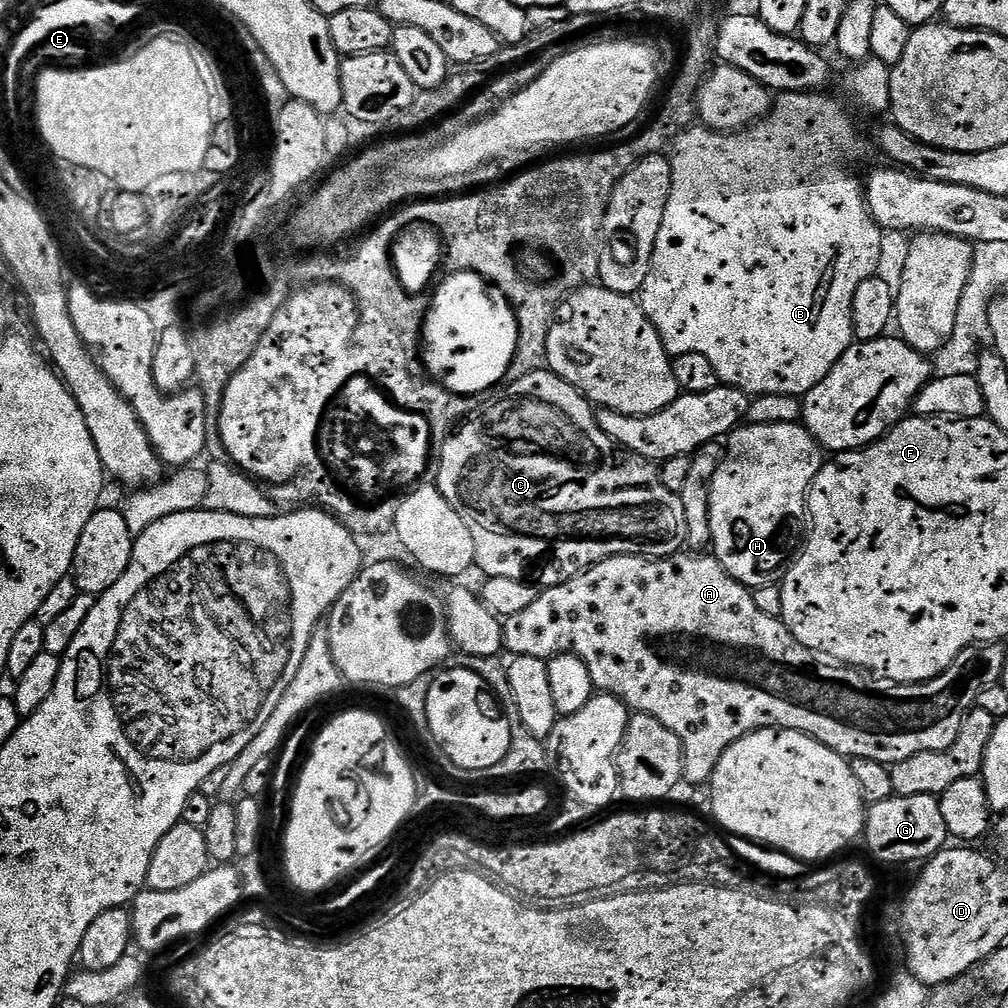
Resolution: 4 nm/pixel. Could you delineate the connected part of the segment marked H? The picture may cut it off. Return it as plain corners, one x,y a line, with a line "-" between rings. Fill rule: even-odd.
803,423
799,424
749,424
731,433
726,440
726,451
724,460
718,466
718,474
714,474
712,485
710,486
710,530
712,531
711,551
714,553
716,561
725,568
740,584
754,589
771,584
780,584
784,575
788,572
789,565
796,559
801,551
806,539
806,529
809,527
808,519
808,491
818,474
818,470
826,462
825,453
820,447
820,443
808,433

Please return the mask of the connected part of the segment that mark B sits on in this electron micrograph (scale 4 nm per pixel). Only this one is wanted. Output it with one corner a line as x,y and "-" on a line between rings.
786,92
786,93
783,93
783,94
780,94
780,95
777,95
777,96
776,96
776,97
775,97
775,100
774,100
774,103
773,103
773,106
772,106
772,111
771,111
771,112
769,112
769,113
768,113
768,115
767,115
767,116
765,116
765,117
764,117
764,119
763,119
763,120
758,120
758,121
756,121
756,123
755,123
755,124
753,124
753,125
751,125
751,126
749,126
749,127
747,127
747,128
745,128
745,129
743,129
743,130
741,130
741,131
739,131
739,132
713,132
713,131
712,131
712,129
711,129
711,128
706,128
706,127
703,127
703,126
693,126
693,127
691,127
691,128
689,128
689,129
688,129
688,131
687,131
687,132
684,132
684,133
683,133
683,134
681,134
681,135
680,135
680,139
679,139
679,140
677,140
677,141
675,141
675,144
674,144
674,149
675,149
675,148
676,148
676,153
674,153
674,154
673,154
673,153
671,153
671,156
670,156
670,159
671,159
671,161
672,161
672,185
671,185
671,186
670,186
670,198
669,198
669,199
668,199
668,201
667,201
667,202
666,202
666,214
665,214
665,215
664,215
664,217
663,217
663,218
662,218
662,230
658,230
658,242
654,242
654,258
653,258
653,259
652,259
652,261
651,261
651,262
650,262
650,274
646,274
646,282
645,282
645,283
644,283
644,284
643,284
643,285
642,285
642,286
641,286
641,287
640,287
640,290
639,290
639,293
638,293
638,299
639,299
639,301
640,301
640,308
641,308
641,310
643,310
643,311
644,311
644,313
645,313
645,314
646,314
646,318
650,318
650,322
651,322
651,323
652,323
652,325
653,325
653,326
655,326
655,327
656,327
656,329
657,329
657,330
658,330
658,334
659,334
659,335
660,335
660,337
661,337
661,338
662,338
662,342
663,342
663,343
664,343
664,348
665,348
665,349
666,349
666,351
667,351
667,352
668,352
668,354
669,354
669,356
671,356
671,357
673,357
673,356
681,356
681,355
682,355
682,354
702,354
702,355
703,355
703,356
705,356
705,357
706,357
706,359
708,359
708,361
710,361
710,362
711,362
711,364
713,364
713,366
714,366
714,370
718,370
718,378
719,378
719,379
720,379
720,383
721,383
721,385
724,385
724,386
727,386
727,387
730,387
730,388
737,388
737,389
738,389
738,390
742,390
742,391
743,391
743,392
744,392
744,393
746,393
746,395
747,395
747,396
748,396
748,397
750,397
750,398
755,398
755,397
758,397
758,396
765,396
765,395
766,395
766,394
786,394
786,395
787,395
787,396
799,396
799,397
801,397
801,398
803,398
803,396
805,396
805,395
806,395
806,393
807,393
807,392
809,392
809,391
810,391
810,390
814,390
814,386
818,386
818,382
822,382
822,378
826,378
826,374
830,374
830,370
831,370
831,369
832,369
832,367
833,367
833,366
835,366
835,365
836,365
836,363
837,363
837,362
838,362
838,358
842,358
842,354
843,354
843,353
844,353
844,352
845,352
845,351
846,351
846,349
848,349
848,348
851,348
851,347
852,347
852,345
853,345
853,343
854,343
854,337
853,337
853,334
852,334
852,307
853,307
853,306
854,306
854,293
856,293
856,291
858,291
858,286
862,286
862,282
866,282
866,278
870,278
870,277
871,277
871,276
874,276
874,275
877,275
877,272
878,272
878,270
879,270
879,268
878,268
878,262
879,262
879,259
880,259
880,257
881,257
881,251
882,251
882,242
883,242
883,238
884,238
884,235
885,235
885,233
884,233
884,232
883,232
883,231
882,231
882,230
881,230
881,229
880,229
880,227
879,227
879,226
877,226
877,225
876,225
876,223
875,223
875,222
874,222
874,218
873,218
873,217
872,217
872,216
871,216
871,214
870,214
870,213
869,213
869,212
868,212
868,201
867,201
867,200
865,200
865,199
864,199
864,184
863,184
863,183
862,183
862,180
861,180
861,177
860,177
860,180
859,180
859,178
858,178
858,177
856,177
856,176
855,176
855,174
854,174
854,173
852,173
852,164
856,164
856,163
858,163
858,162
859,162
859,160
860,160
860,159
862,159
862,158
863,158
863,156
864,156
864,151
866,151
866,150
867,150
867,148
868,148
868,144
867,144
867,142
866,142
866,141
864,141
864,140
863,140
863,138
862,138
862,137
860,137
860,132
859,132
859,130
858,130
858,129
856,129
856,124
855,124
855,122
854,122
854,121
852,121
852,116
851,116
851,114
850,114
850,113
848,113
848,112
847,112
847,110
846,110
846,109
844,109
844,108
843,108
843,106
842,106
842,105
840,105
840,104
839,104
839,102
838,102
838,101
836,101
836,100
835,100
835,98
834,98
834,97
832,97
832,96
824,96
824,95
828,95
828,94
821,94
821,93
820,93
820,92

